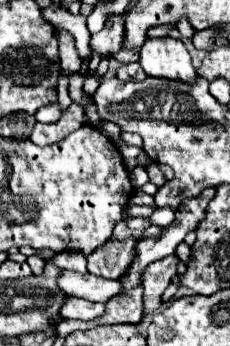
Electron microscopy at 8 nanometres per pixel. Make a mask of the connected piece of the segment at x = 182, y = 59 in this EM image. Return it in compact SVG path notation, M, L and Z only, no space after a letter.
M149 37L139 49L139 63L147 75L179 81L195 81L191 57L181 39Z

